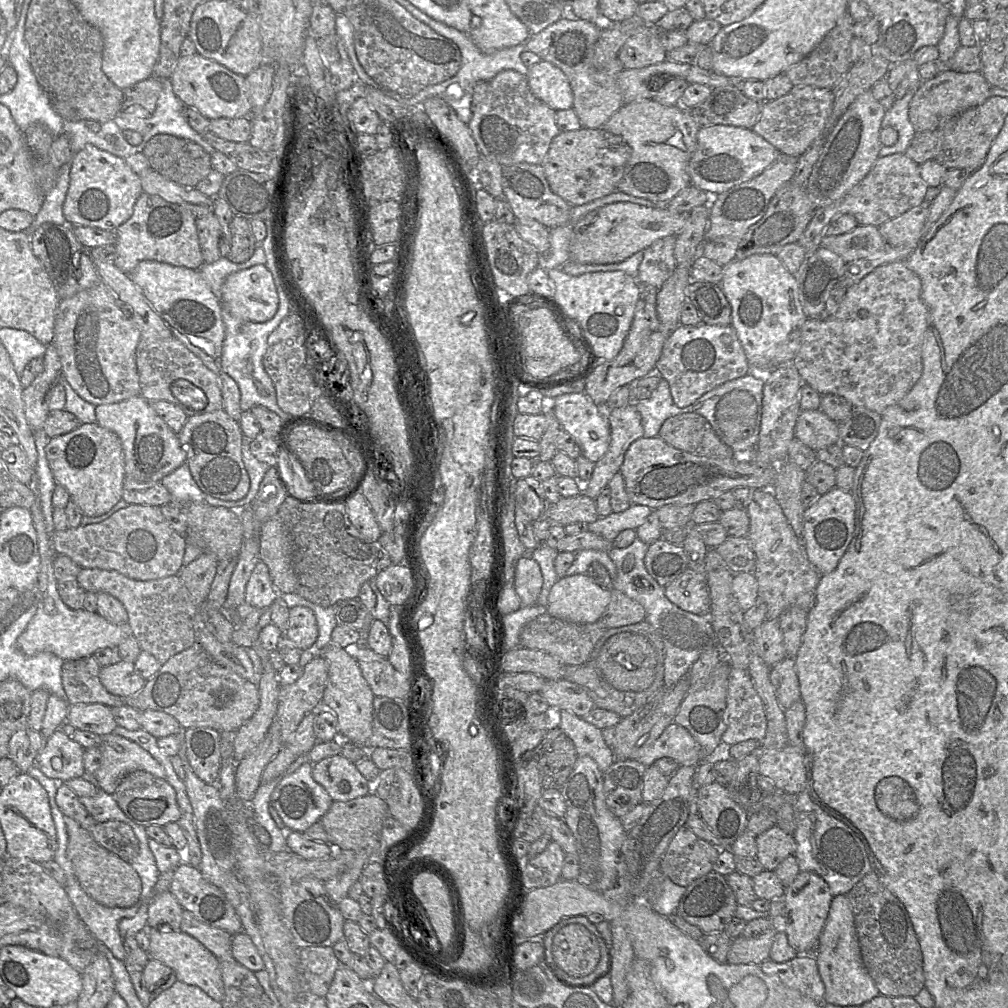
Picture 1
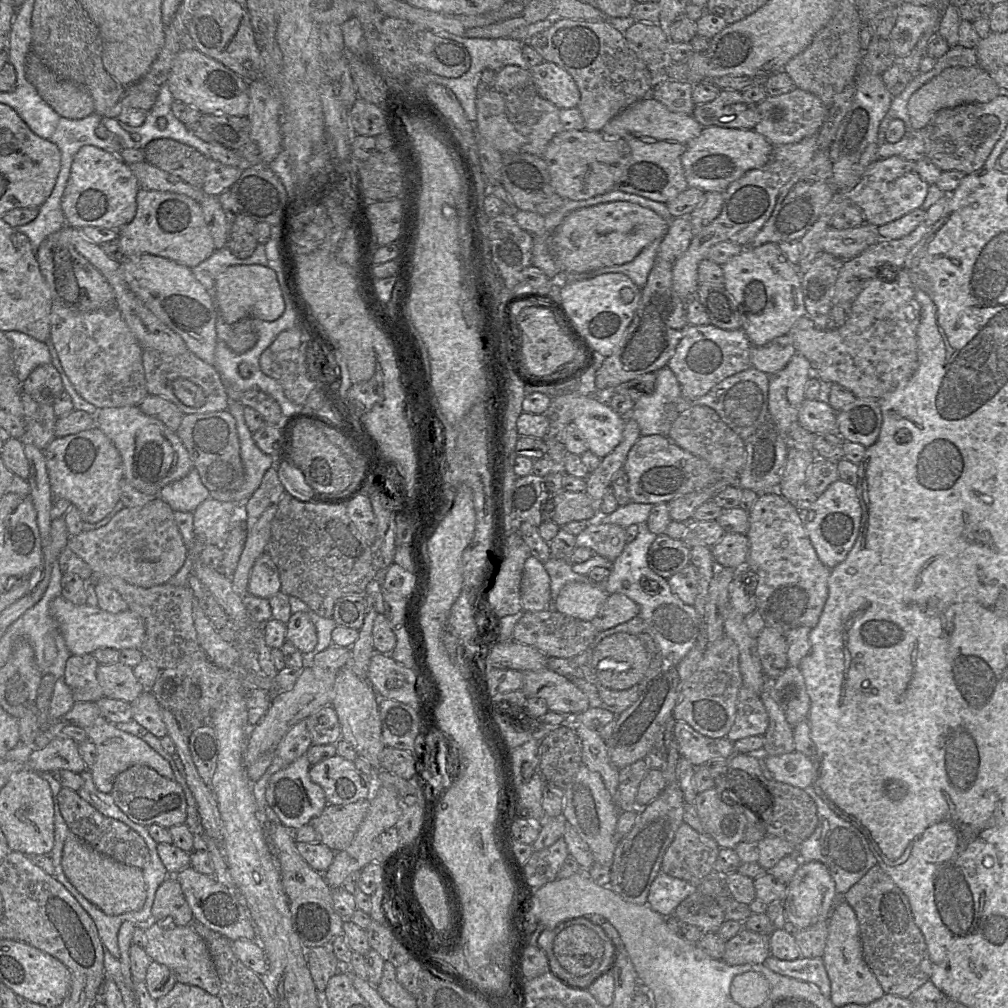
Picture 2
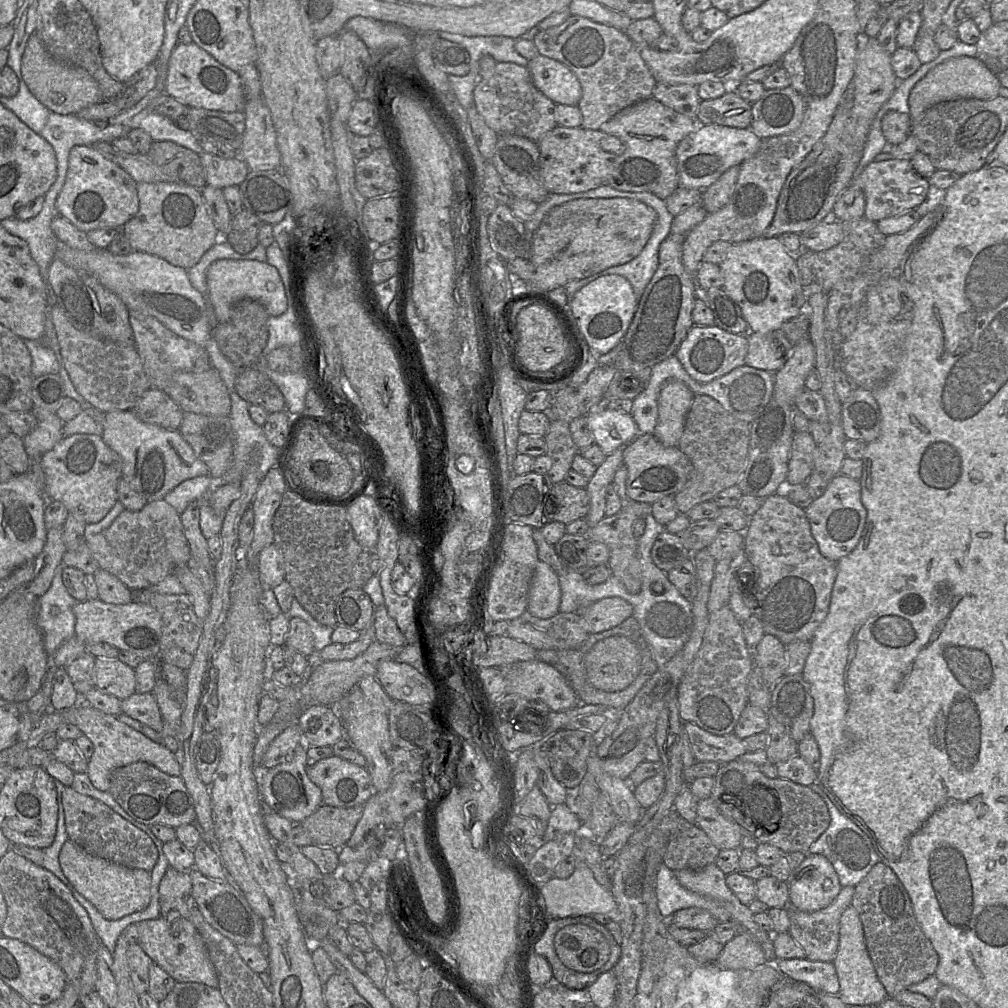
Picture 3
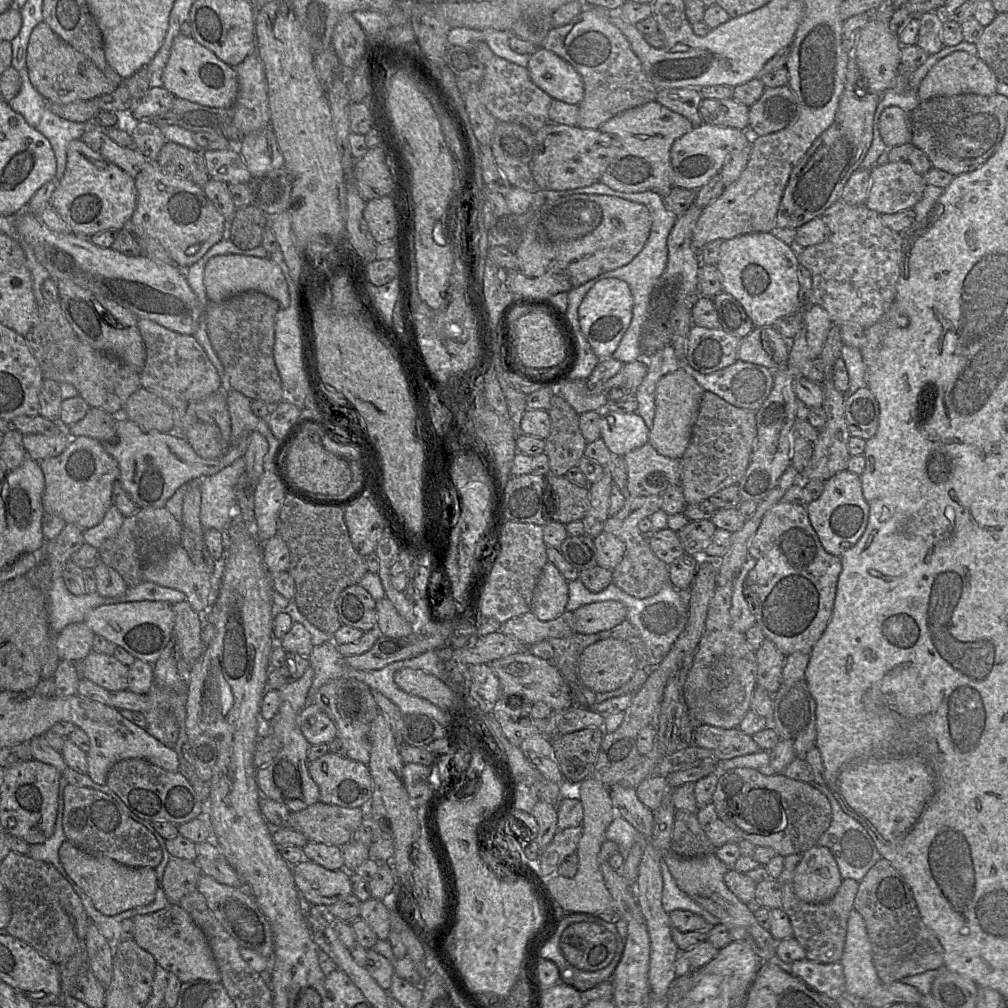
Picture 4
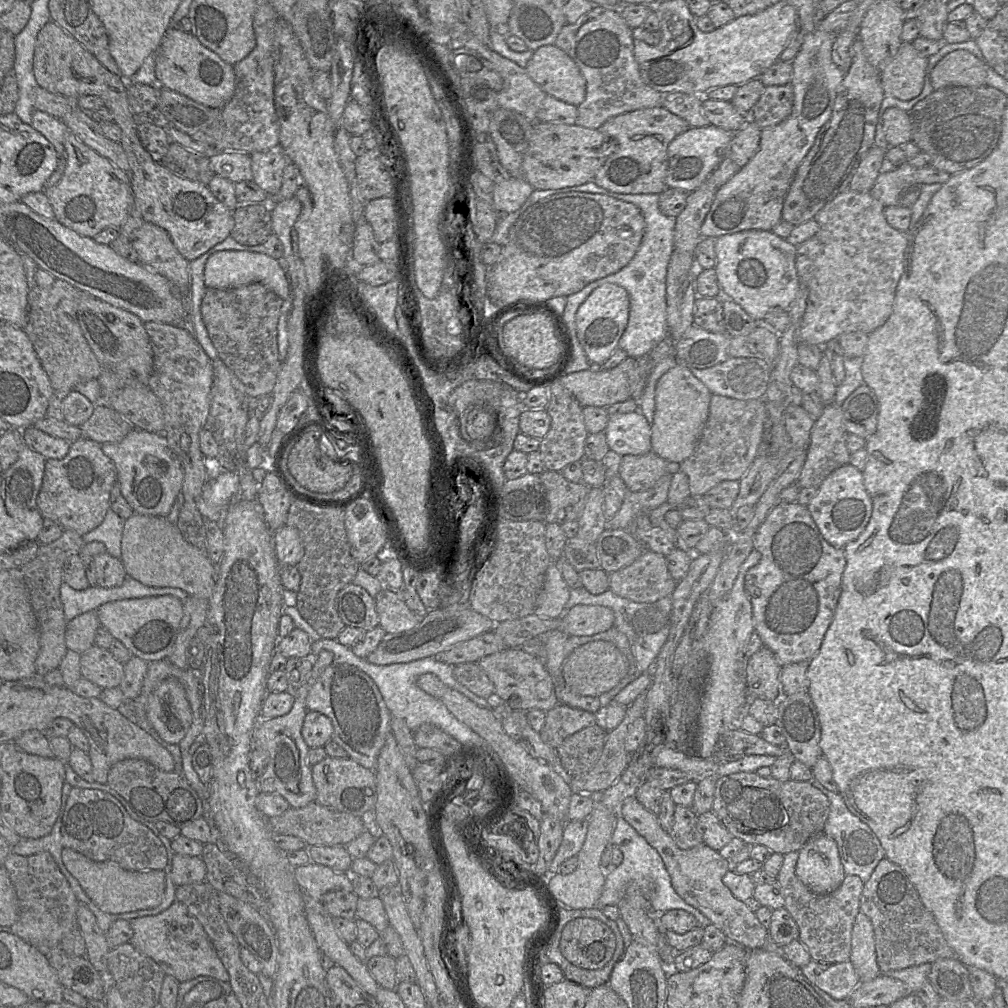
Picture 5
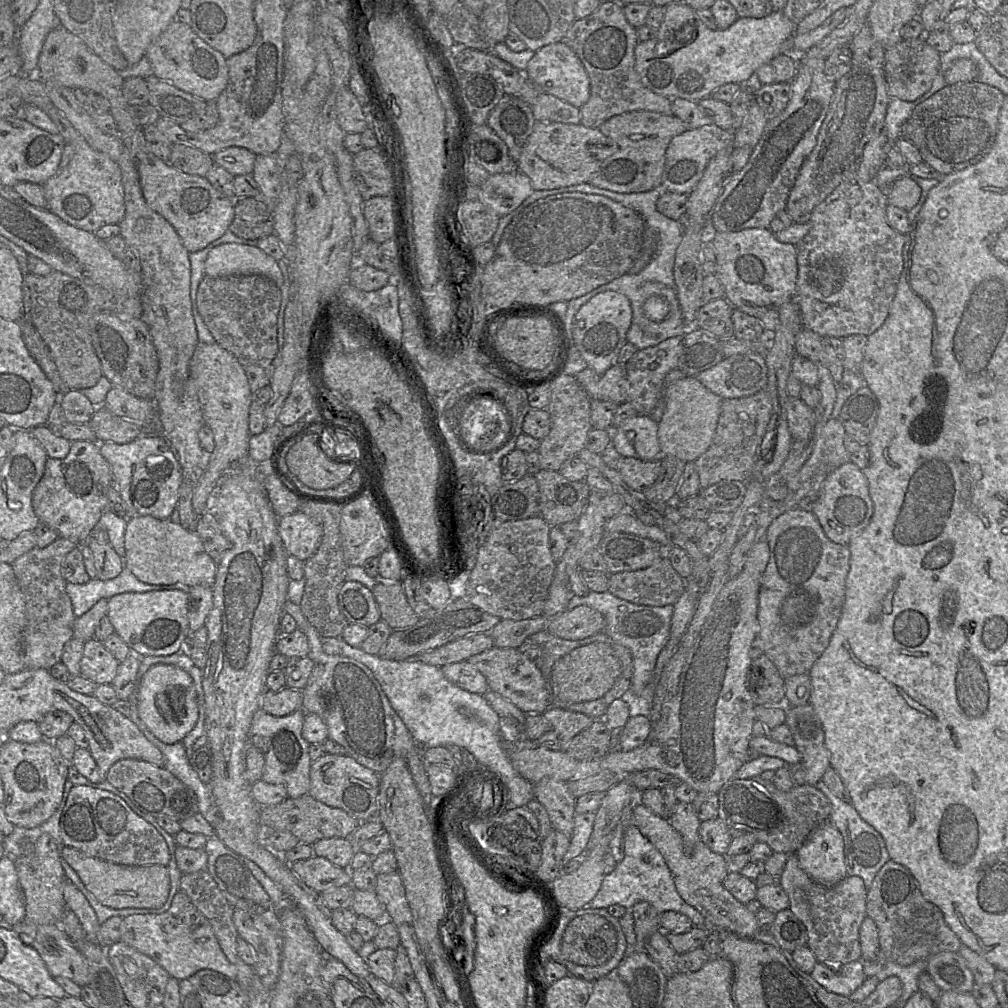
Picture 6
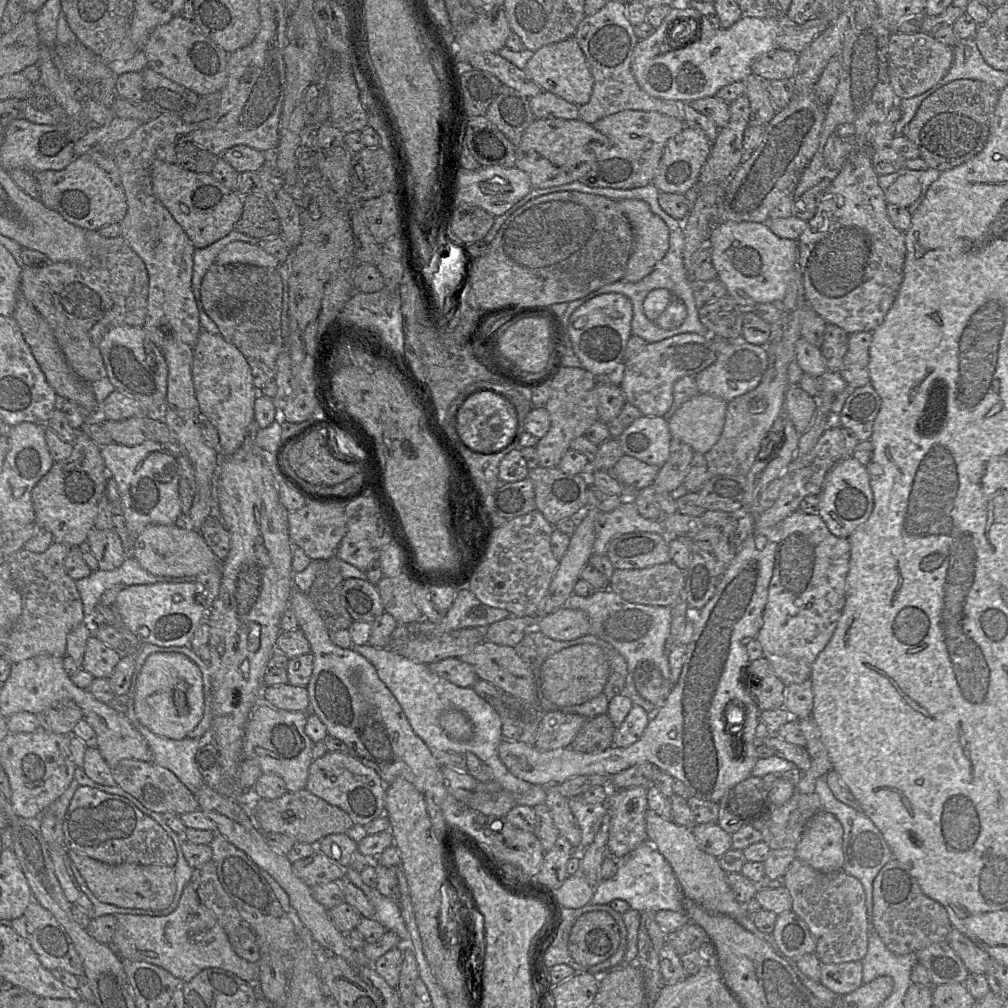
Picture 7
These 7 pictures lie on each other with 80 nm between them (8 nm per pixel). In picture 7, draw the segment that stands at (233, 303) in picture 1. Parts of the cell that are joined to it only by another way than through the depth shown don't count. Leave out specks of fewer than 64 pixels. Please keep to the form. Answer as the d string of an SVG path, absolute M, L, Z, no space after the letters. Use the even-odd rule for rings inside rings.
M234 241L227 244L216 256L214 264L248 264L267 269L276 269L277 259L257 244Z

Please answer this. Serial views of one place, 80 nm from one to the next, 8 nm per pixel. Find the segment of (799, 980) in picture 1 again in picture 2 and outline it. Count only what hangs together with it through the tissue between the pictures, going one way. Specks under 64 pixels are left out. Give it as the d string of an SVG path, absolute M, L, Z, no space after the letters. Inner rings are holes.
M771 955L765 960L764 965L780 975L813 983L825 997L830 996L831 983L821 957L799 957L786 961Z

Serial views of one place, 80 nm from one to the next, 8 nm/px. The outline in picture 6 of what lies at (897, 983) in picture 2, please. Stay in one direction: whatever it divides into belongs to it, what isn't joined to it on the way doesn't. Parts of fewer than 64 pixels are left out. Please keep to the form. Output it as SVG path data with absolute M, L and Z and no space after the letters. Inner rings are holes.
M891 859L877 872L867 891L866 914L877 927L879 955L901 966L942 951L957 952L962 944L946 924L941 910L923 897L911 872Z

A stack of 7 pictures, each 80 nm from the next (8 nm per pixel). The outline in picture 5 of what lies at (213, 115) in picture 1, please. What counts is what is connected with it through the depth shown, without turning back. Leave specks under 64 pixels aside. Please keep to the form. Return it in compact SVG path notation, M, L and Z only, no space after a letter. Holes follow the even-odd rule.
M170 26L154 54L157 83L189 99L210 108L222 109L232 98L235 90L233 66L216 53L203 46L191 33Z

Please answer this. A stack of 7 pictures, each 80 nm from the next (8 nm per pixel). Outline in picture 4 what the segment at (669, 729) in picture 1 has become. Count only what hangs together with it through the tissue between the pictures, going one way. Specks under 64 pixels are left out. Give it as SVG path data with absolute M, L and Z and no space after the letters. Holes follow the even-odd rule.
M700 724L693 730L692 742L698 747L710 750L718 760L762 751L752 736L745 734L738 727L723 729Z

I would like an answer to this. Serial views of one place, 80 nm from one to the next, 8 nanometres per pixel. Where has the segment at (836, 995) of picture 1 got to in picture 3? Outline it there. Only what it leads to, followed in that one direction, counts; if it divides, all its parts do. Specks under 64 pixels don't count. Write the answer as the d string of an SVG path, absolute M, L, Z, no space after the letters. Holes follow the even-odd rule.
M850 905L841 915L839 922L839 945L836 957L833 960L839 980L838 996L851 1005L876 1006L888 995L876 975L875 968L867 951L863 925L856 909Z

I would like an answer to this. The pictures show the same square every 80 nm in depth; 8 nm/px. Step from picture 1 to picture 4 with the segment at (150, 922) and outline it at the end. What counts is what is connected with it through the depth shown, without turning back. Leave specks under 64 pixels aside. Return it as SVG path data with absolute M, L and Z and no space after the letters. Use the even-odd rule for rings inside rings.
M171 856L161 879L161 888L169 904L179 904L183 896L197 890L201 875L195 861Z

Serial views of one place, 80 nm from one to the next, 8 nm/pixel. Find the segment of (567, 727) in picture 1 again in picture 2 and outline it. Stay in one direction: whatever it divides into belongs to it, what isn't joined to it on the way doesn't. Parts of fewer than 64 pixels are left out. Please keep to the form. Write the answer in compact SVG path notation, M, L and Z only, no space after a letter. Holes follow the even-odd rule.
M572 725L582 742L582 764L597 772L614 801L619 783L619 769L613 765L599 731L584 725Z

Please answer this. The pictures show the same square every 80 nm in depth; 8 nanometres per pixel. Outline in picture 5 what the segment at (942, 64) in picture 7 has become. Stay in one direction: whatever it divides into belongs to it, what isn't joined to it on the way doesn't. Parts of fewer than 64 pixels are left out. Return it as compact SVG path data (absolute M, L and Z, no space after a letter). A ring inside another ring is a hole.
M902 42L897 53L881 71L881 85L884 96L892 96L903 101L918 96L925 83L928 58L922 56L912 43Z

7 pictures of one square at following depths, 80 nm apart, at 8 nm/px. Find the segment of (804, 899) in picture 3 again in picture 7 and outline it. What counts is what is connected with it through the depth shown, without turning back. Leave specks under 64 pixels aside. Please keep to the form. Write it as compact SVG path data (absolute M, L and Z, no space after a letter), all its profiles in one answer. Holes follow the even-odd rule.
M825 810L817 813L808 822L795 853L819 872L829 874L842 870L843 827L839 820Z

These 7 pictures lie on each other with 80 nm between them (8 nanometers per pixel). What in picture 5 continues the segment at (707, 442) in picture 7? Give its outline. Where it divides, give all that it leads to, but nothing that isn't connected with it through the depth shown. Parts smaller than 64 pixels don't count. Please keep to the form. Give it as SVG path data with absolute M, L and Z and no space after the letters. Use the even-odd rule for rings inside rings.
M677 360L677 365L666 372L655 389L655 414L651 424L652 451L670 463L681 463L692 455L709 414L712 392L697 379L690 369Z

